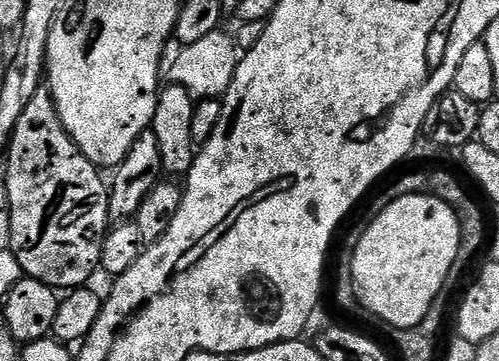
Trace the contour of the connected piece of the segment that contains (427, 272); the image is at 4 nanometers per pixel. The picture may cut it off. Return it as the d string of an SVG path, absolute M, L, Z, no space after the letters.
M436 196L397 198L376 213L375 221L363 228L361 242L357 242L357 250L351 255L355 299L377 319L392 324L392 329L412 328L425 318L425 314L429 314L433 302L444 291L447 275L455 268L455 259L459 256L459 220L455 211Z

